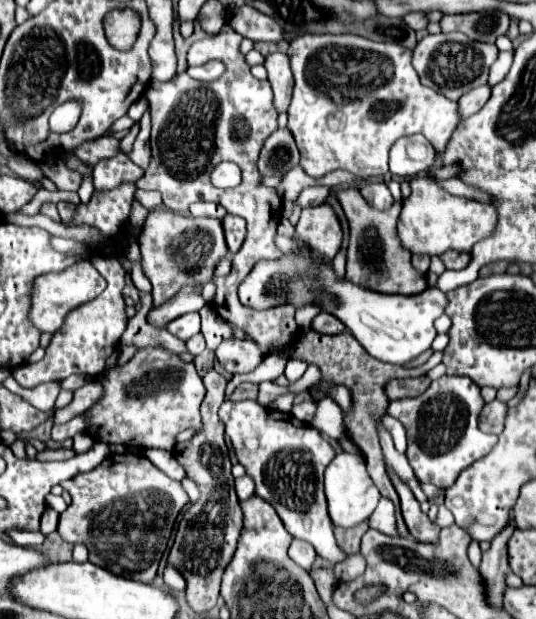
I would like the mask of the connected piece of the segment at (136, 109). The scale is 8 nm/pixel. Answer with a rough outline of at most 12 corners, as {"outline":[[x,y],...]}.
{"outline":[[143,97],[129,108],[127,115],[134,122],[142,118],[148,109],[147,99]]}

